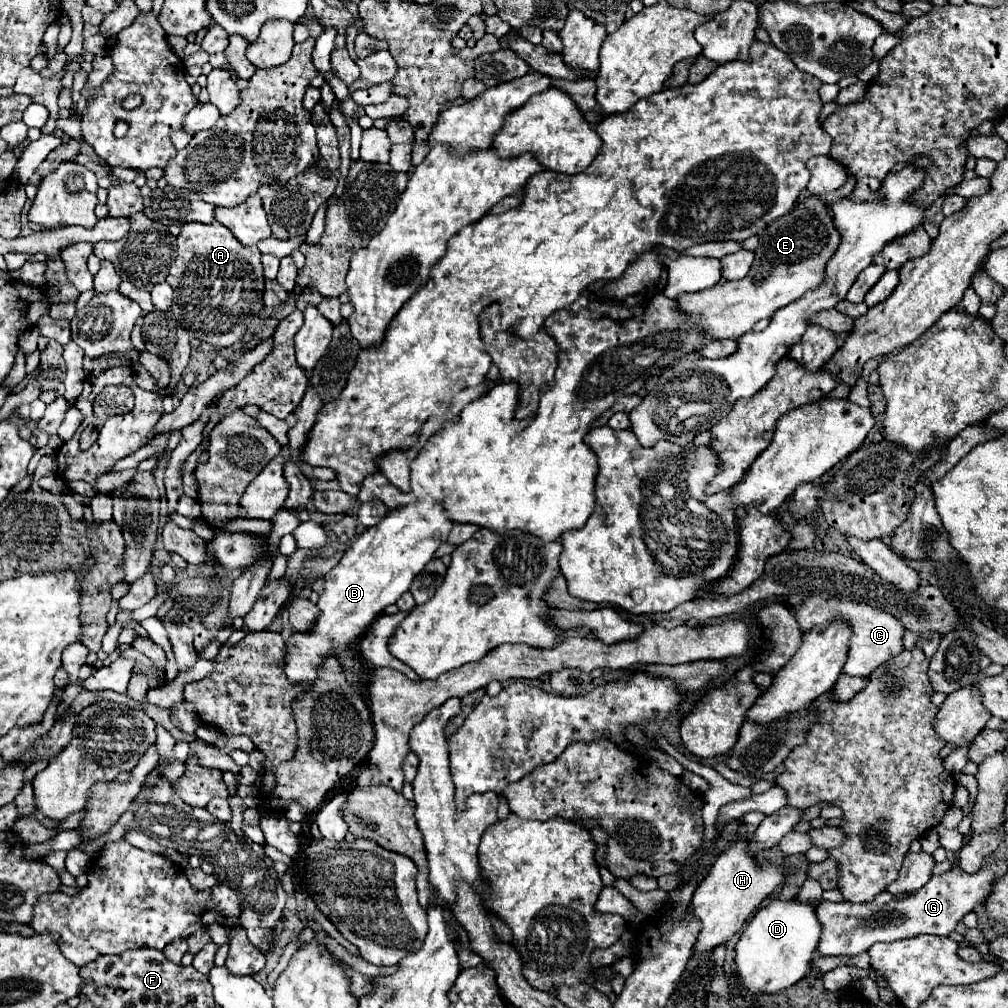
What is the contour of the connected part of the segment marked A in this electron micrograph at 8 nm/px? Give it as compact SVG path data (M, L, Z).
M184 223L178 235L178 259L172 263L166 281L174 289L172 315L190 333L190 337L216 347L230 347L244 341L246 335L258 329L262 297L264 297L264 275L262 275L262 253L258 247L244 247L222 223Z

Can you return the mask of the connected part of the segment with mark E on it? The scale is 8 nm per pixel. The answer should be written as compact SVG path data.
M804 197L788 215L782 215L776 219L776 223L770 223L764 229L746 279L680 295L678 305L700 323L704 333L716 339L738 339L760 319L770 319L778 309L794 303L806 291L822 287L826 279L826 265L836 253L838 245L840 233L834 227L828 205L820 197Z

